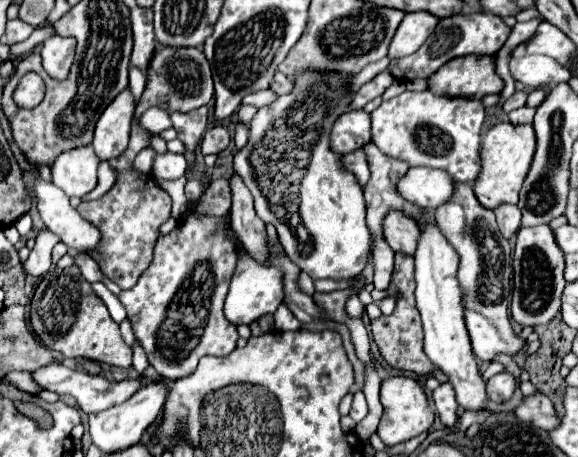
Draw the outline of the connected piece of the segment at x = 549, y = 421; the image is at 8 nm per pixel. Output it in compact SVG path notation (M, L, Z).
M536 392L532 396L524 396L522 402L514 408L514 414L518 420L536 424L536 428L544 428L546 432L556 428L560 422L550 398L540 392Z

